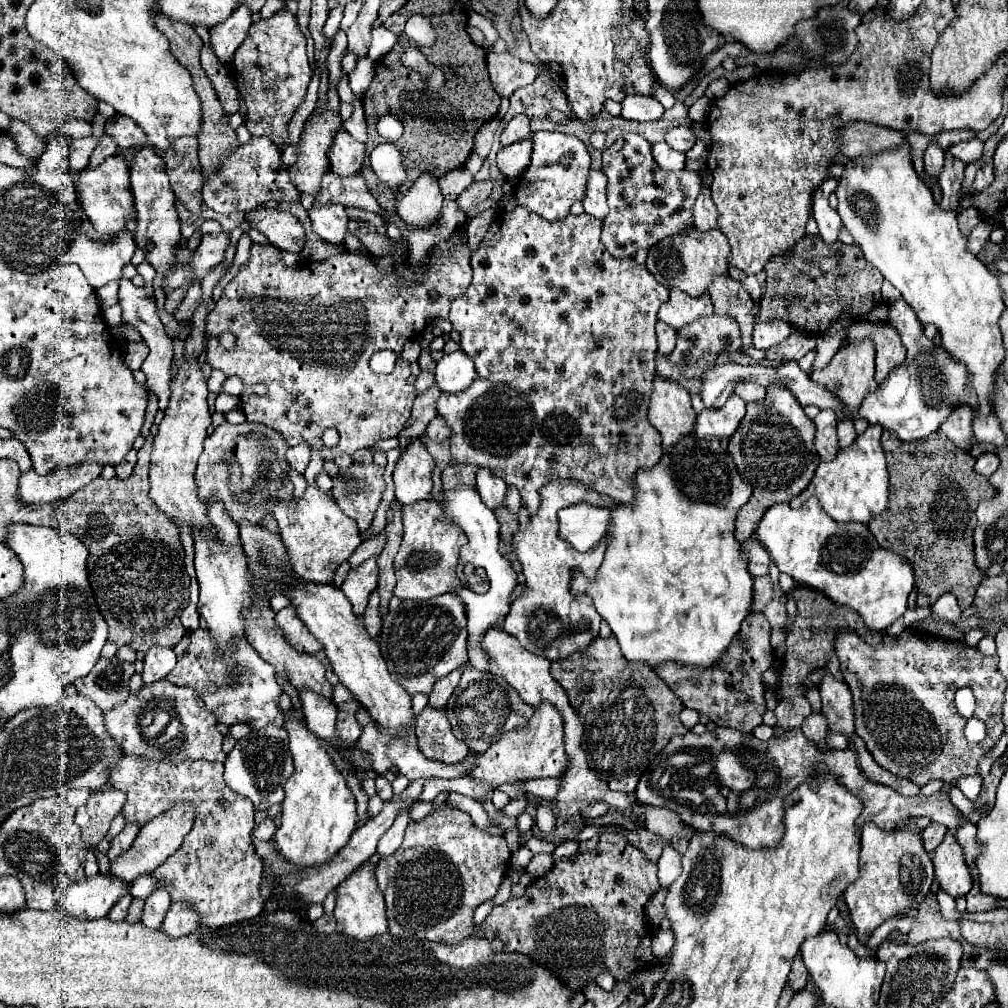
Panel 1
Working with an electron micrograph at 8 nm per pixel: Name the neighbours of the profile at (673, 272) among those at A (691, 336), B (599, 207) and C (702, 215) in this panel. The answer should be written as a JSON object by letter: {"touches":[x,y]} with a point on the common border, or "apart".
{"A":"apart","B":"apart","C":{"touches":[705,231]}}

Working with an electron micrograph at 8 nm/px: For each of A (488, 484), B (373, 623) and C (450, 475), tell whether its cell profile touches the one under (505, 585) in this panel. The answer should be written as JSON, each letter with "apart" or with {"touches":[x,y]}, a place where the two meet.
{"A":{"touches":[482,500]},"B":"apart","C":{"touches":[457,484]}}

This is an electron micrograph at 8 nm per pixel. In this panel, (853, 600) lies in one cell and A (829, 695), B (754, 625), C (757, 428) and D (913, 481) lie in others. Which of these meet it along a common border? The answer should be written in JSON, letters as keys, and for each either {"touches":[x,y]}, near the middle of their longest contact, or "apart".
{"A":"apart","B":"apart","C":{"touches":[765,512]},"D":{"touches":[893,552]}}

